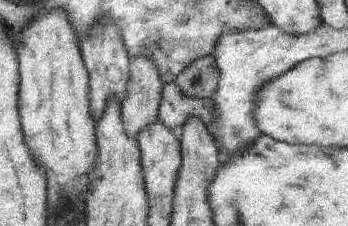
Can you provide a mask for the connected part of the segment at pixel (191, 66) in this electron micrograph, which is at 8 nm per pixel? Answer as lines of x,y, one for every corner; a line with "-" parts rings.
203,54
191,60
175,78
173,86
183,98
191,100
211,100
217,84
217,70
213,64
213,56

